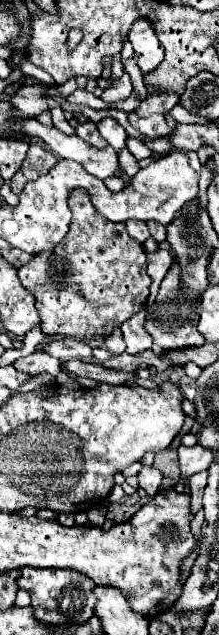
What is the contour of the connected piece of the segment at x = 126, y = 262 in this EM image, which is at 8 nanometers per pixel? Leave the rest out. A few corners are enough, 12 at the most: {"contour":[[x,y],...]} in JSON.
{"contour":[[84,189],[18,269],[44,335],[106,339],[148,299],[144,247]]}

